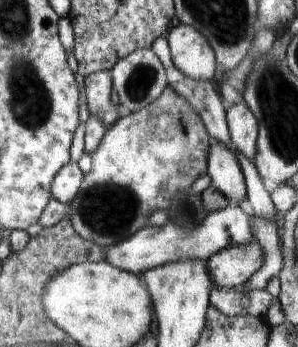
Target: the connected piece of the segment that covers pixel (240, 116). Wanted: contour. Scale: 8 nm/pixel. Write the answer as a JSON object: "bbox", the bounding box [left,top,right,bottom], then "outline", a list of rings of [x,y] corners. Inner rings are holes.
{"bbox":[226,100,257,162],"outline":[[[242,100],[227,107],[226,121],[232,143],[252,162],[257,148],[257,119]]]}

